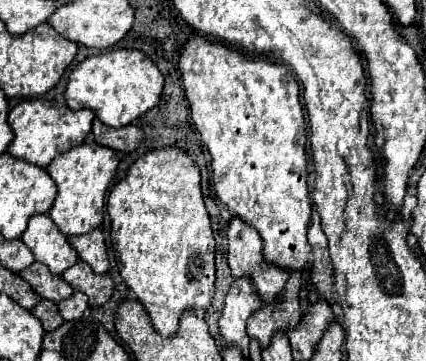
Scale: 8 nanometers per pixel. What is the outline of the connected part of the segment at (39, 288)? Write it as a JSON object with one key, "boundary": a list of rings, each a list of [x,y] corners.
{"boundary":[[[34,261],[30,267],[22,269],[18,273],[26,283],[30,283],[30,287],[44,299],[50,299],[54,303],[70,297],[74,293],[74,289],[60,277],[50,273],[50,269],[38,261]]]}

